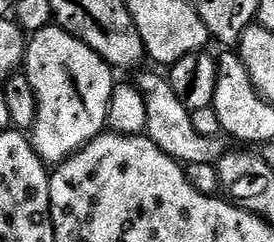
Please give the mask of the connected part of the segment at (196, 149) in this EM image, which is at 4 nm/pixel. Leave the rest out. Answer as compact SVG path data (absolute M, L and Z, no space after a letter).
M141 72L137 73L139 76L138 80L136 79L136 87L143 95L144 105L147 107L145 135L148 139L156 146L160 146L164 154L168 154L183 166L218 162L223 153L227 151L228 145L225 144L227 141L225 139L216 140L213 135L204 137L195 129L192 124L191 111L185 108L179 98L176 98L165 75L157 76L154 72Z

